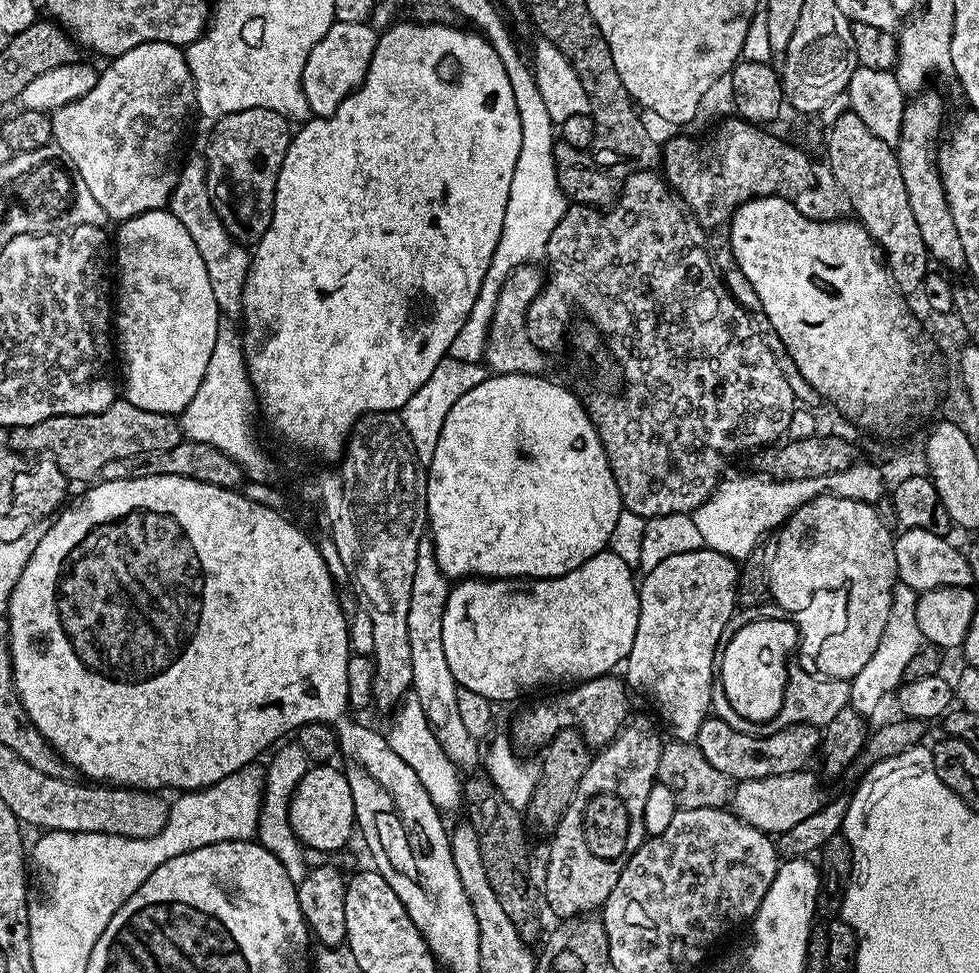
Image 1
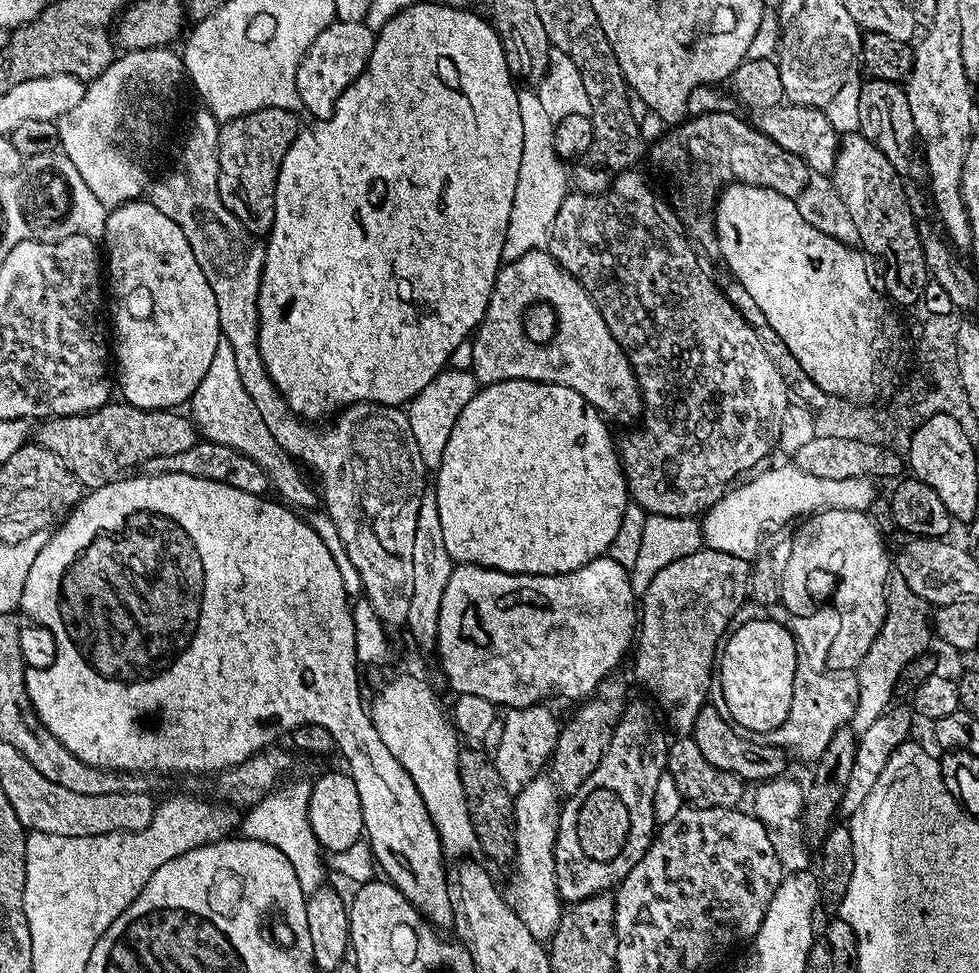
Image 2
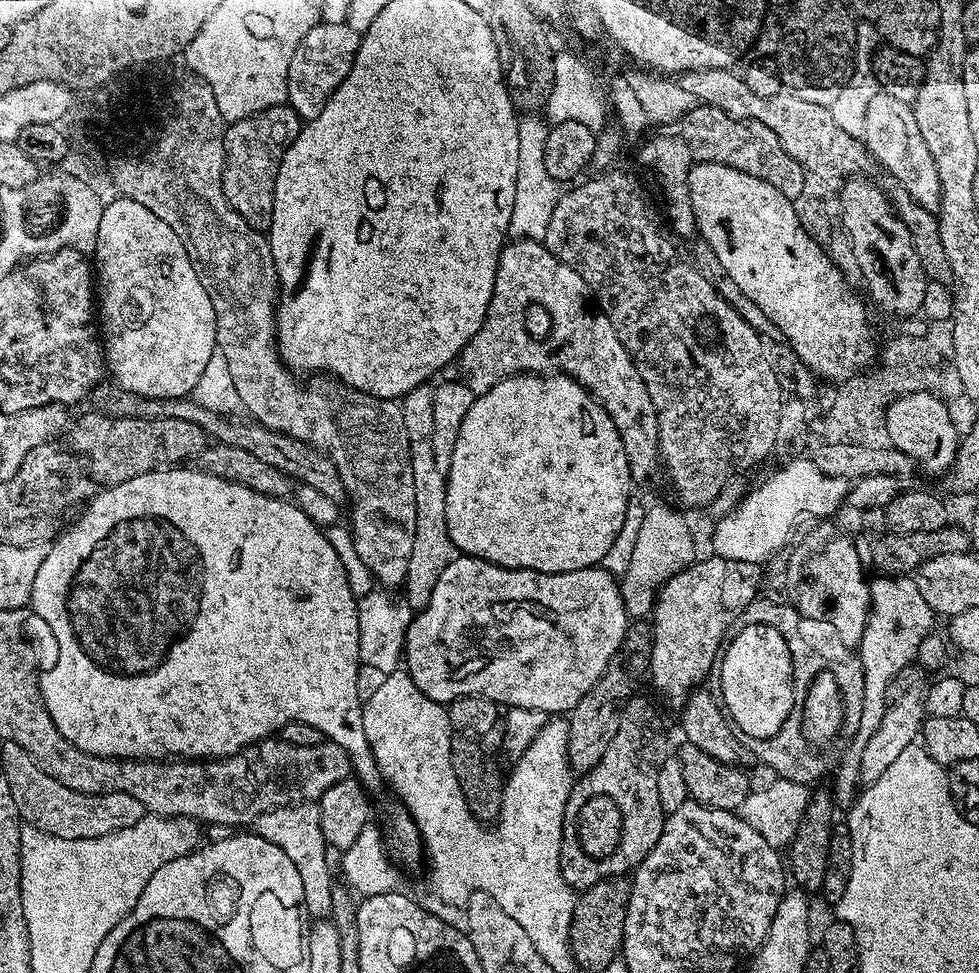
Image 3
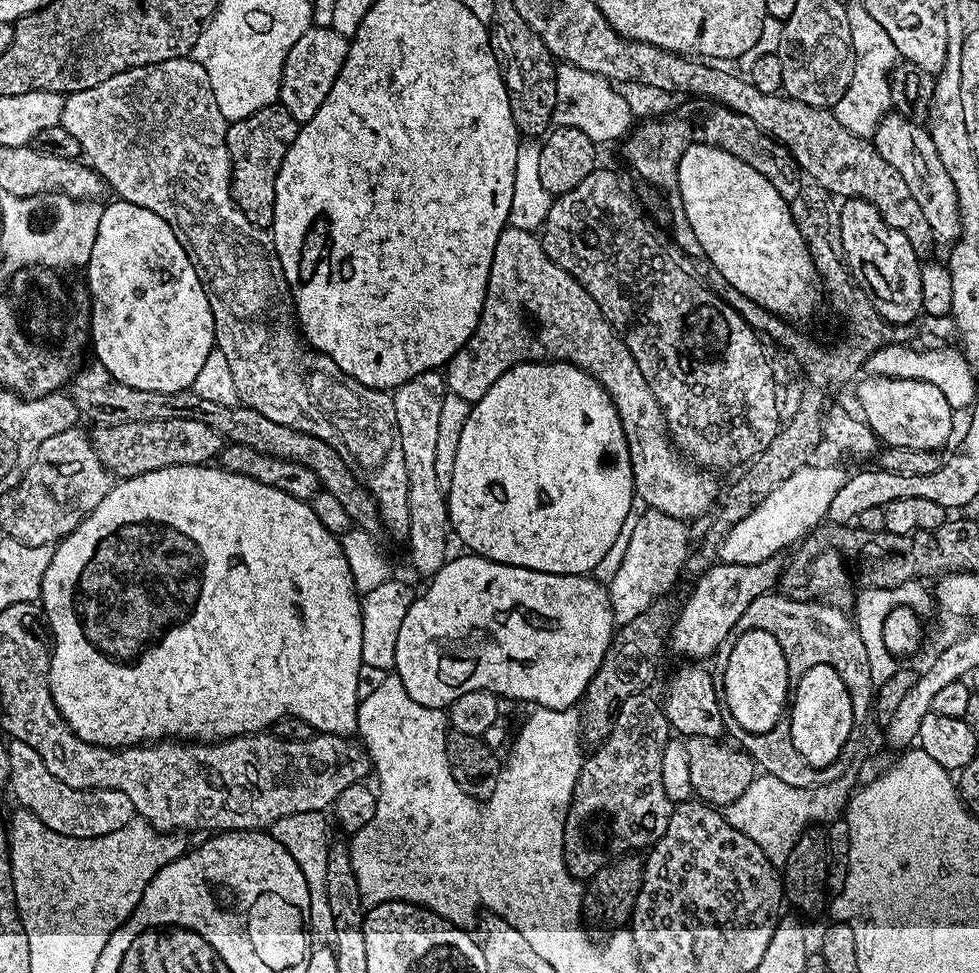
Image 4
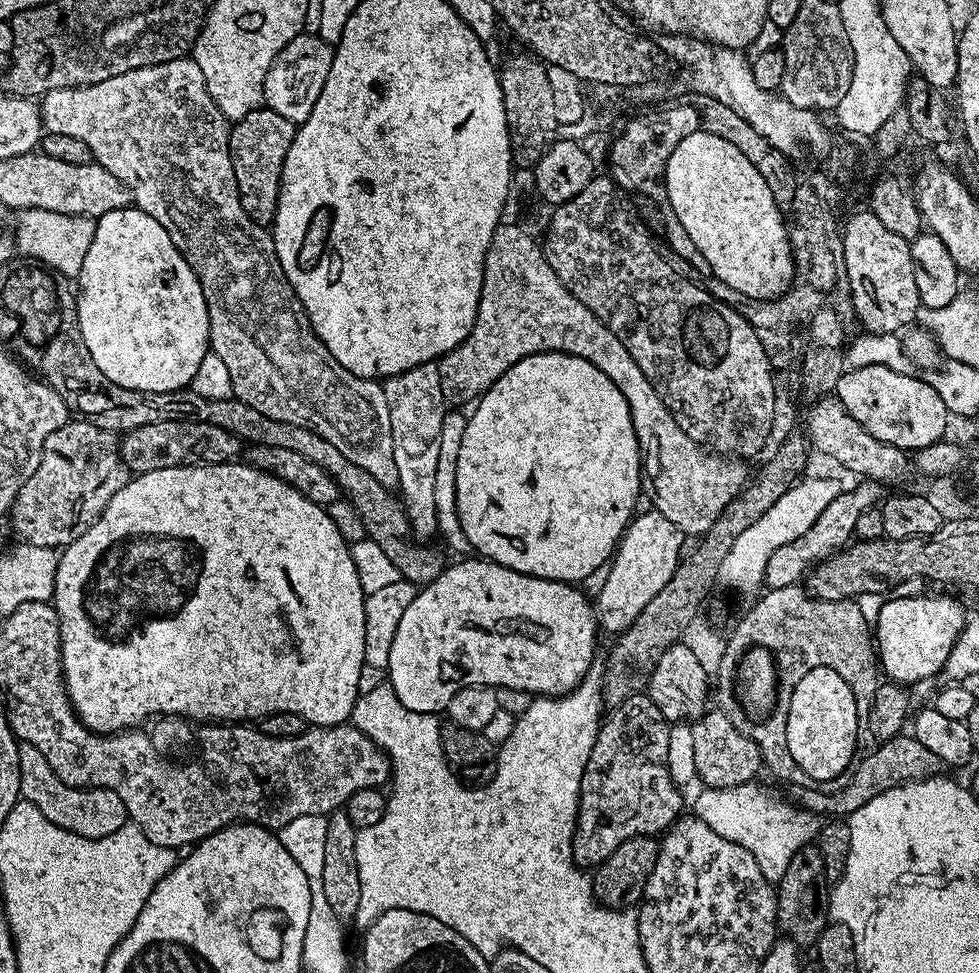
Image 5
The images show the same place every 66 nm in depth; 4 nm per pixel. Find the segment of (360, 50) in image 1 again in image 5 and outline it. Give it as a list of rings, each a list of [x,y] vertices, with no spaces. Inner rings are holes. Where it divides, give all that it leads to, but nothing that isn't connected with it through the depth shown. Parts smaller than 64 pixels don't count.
[[[301,34],[293,38],[281,50],[278,58],[274,58],[266,74],[263,98],[266,107],[282,114],[282,118],[286,118],[294,125],[303,124],[310,110],[314,110],[318,94],[322,94],[322,86],[326,86],[326,74],[330,74],[333,51],[333,45],[319,34]]]

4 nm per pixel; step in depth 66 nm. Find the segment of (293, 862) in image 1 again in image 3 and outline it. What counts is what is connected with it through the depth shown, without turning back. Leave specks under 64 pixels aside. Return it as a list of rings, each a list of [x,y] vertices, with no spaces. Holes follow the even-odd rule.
[[[301,802],[272,808],[268,812],[263,812],[257,820],[253,820],[250,828],[255,835],[266,838],[266,842],[274,842],[274,846],[278,846],[278,850],[282,850],[282,854],[286,854],[286,858],[294,862],[294,867],[302,878],[305,907],[309,911],[320,912],[316,914],[331,913],[330,898],[334,881],[332,868],[328,865],[330,849],[322,834],[319,807],[312,802]]]

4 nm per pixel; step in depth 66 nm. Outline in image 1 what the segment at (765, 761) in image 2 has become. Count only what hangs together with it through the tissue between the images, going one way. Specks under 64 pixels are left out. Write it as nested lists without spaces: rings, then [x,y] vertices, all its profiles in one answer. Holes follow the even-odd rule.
[[[712,714],[702,722],[694,742],[698,750],[702,750],[706,762],[710,762],[717,770],[722,770],[722,774],[726,774],[733,782],[739,782],[765,780],[805,771],[812,755],[817,755],[822,739],[821,733],[809,724],[795,724],[779,731],[769,731],[768,734],[769,736],[760,736],[764,734],[739,732],[722,717]]]

